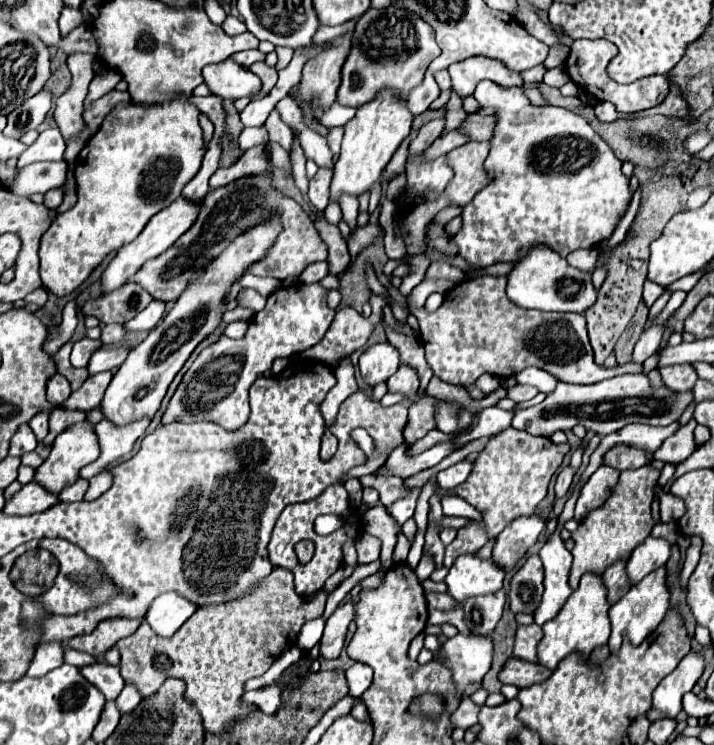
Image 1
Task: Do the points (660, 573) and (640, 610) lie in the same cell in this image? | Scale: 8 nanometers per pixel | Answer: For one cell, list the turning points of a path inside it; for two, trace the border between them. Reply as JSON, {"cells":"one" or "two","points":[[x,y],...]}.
{"cells":"one","points":[[649,595]]}

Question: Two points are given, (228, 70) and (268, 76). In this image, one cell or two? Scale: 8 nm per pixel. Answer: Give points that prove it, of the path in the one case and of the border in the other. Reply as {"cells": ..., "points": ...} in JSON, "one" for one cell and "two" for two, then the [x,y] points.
{"cells":"two","points":[[250,68],[250,71],[252,71],[254,75],[257,75],[259,77],[260,82],[259,91],[255,92],[255,95],[251,98]]}

